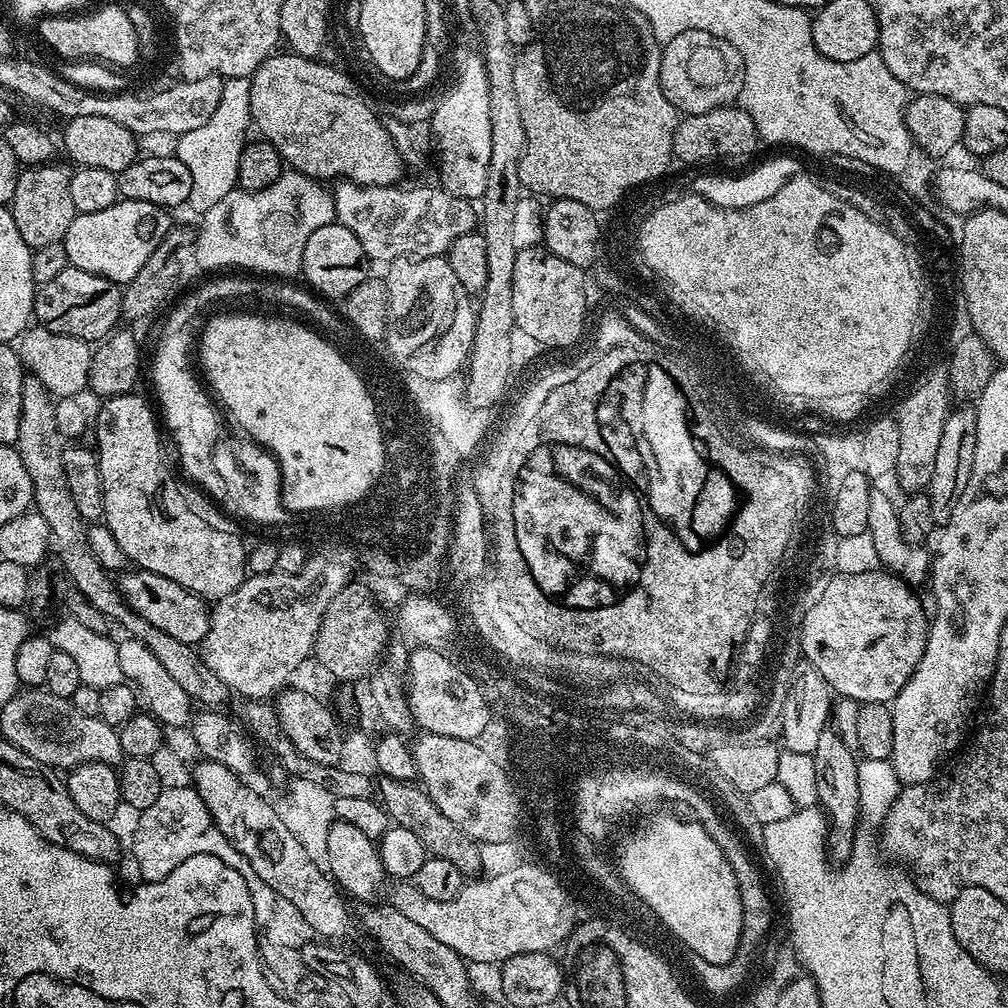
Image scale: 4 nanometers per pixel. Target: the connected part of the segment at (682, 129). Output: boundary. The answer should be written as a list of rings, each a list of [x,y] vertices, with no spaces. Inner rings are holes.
[[[725,106],[702,114],[685,115],[674,130],[672,154],[677,161],[681,160],[684,164],[716,164],[719,160],[744,160],[747,156],[755,154],[756,144],[760,143],[760,136],[756,133],[751,118],[744,113],[744,109],[739,106]]]

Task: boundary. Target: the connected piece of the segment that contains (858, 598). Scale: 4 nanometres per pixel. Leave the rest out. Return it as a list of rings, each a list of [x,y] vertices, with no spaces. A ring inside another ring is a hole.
[[[848,572],[845,576],[836,574],[832,577],[826,590],[822,593],[822,598],[814,605],[809,606],[809,613],[801,624],[801,650],[809,663],[826,678],[829,688],[837,697],[845,696],[851,700],[857,700],[861,705],[866,703],[880,703],[887,705],[895,700],[896,695],[910,682],[910,678],[915,674],[916,667],[922,662],[924,651],[928,645],[928,629],[930,627],[929,613],[924,613],[924,604],[912,593],[912,588],[907,584],[907,579],[899,580],[896,576],[891,576],[888,572]]]

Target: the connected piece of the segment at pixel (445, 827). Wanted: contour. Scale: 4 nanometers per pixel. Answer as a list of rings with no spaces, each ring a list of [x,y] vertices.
[[[384,778],[378,784],[378,800],[387,810],[391,823],[397,828],[413,832],[418,837],[418,842],[422,842],[425,853],[454,862],[454,866],[458,866],[458,870],[465,874],[476,874],[472,872],[479,870],[481,845],[462,830],[458,830],[458,826],[454,826],[454,822],[450,822],[450,818],[446,818],[446,814],[442,814],[438,806],[434,806],[423,787],[412,782]]]

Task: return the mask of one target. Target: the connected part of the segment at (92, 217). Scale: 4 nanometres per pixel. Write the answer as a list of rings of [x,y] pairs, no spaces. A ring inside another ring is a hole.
[[[119,199],[114,206],[94,214],[77,214],[63,238],[63,246],[71,267],[81,268],[111,280],[113,284],[127,286],[146,266],[162,241],[173,231],[169,209],[150,202]]]

